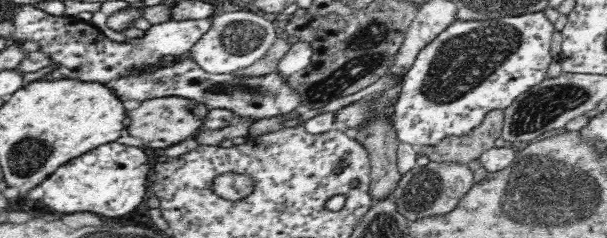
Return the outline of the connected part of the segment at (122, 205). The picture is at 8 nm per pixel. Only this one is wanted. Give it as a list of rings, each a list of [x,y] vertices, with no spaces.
[[[116,142],[104,144],[76,160],[70,160],[62,168],[58,168],[48,180],[44,180],[40,184],[40,188],[44,190],[42,202],[50,210],[62,214],[94,212],[108,218],[124,216],[144,202],[148,190],[148,174],[151,171],[144,150]]]

